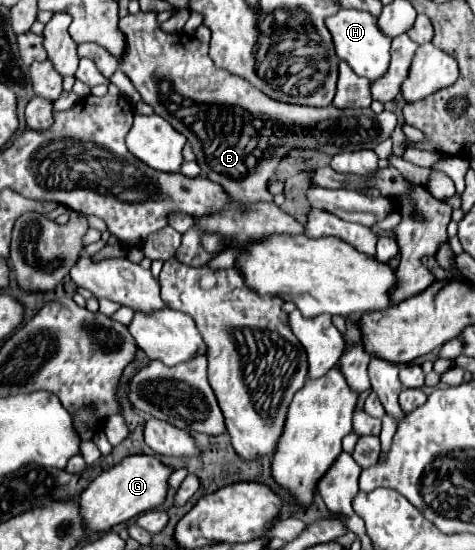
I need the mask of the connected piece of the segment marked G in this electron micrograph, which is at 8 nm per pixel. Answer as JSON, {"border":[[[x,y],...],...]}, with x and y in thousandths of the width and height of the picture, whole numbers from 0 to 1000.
{"border":[[[272,829],[234,855],[204,865],[166,902],[166,935],[175,956],[192,967],[221,967],[242,953],[267,949],[288,935],[322,927],[347,909],[352,898],[352,869],[360,851],[343,847],[326,829]]]}

